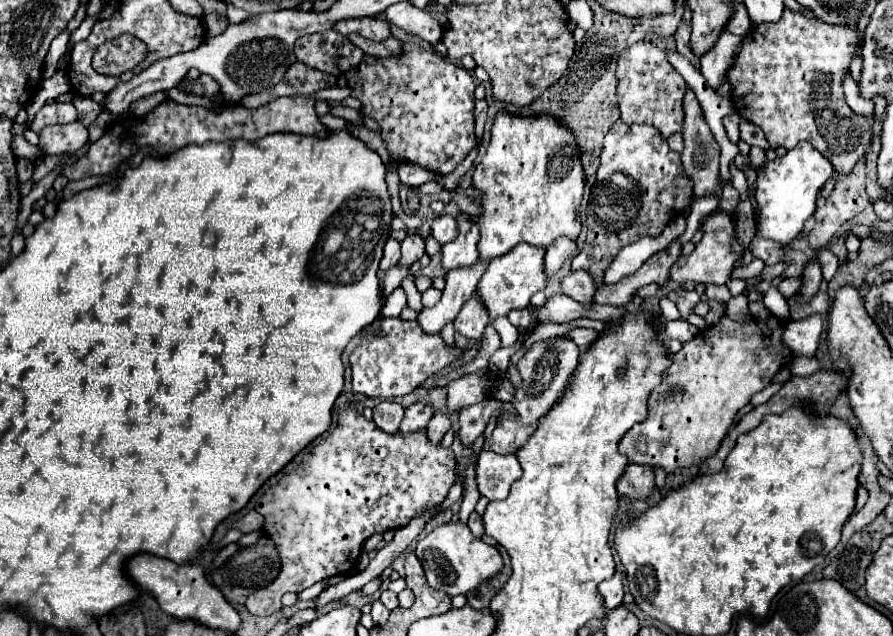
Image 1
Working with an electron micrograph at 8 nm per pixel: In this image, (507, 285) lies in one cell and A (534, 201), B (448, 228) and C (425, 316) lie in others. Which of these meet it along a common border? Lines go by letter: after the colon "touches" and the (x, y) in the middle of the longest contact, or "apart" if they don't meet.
A: touches (515, 246)
B: apart
C: touches (482, 274)

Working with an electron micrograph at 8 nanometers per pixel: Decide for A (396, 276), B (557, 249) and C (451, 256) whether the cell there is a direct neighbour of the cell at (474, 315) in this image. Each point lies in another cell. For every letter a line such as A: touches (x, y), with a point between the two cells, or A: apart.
A: apart
B: apart
C: apart

